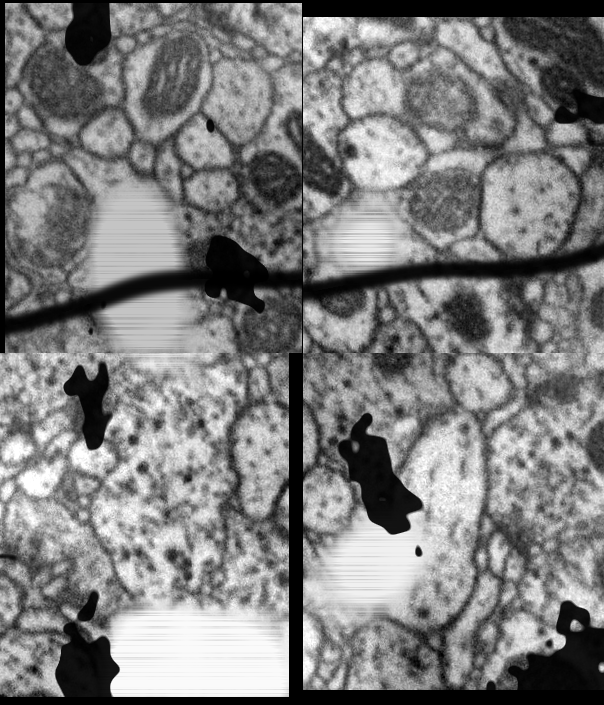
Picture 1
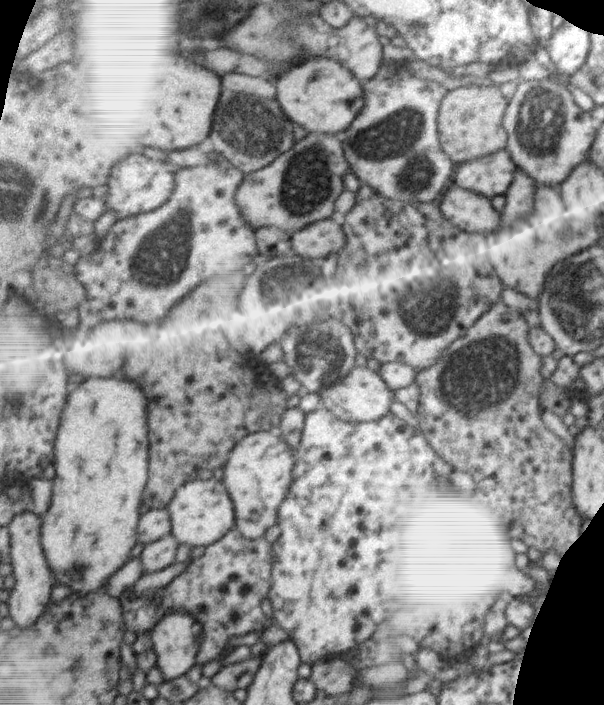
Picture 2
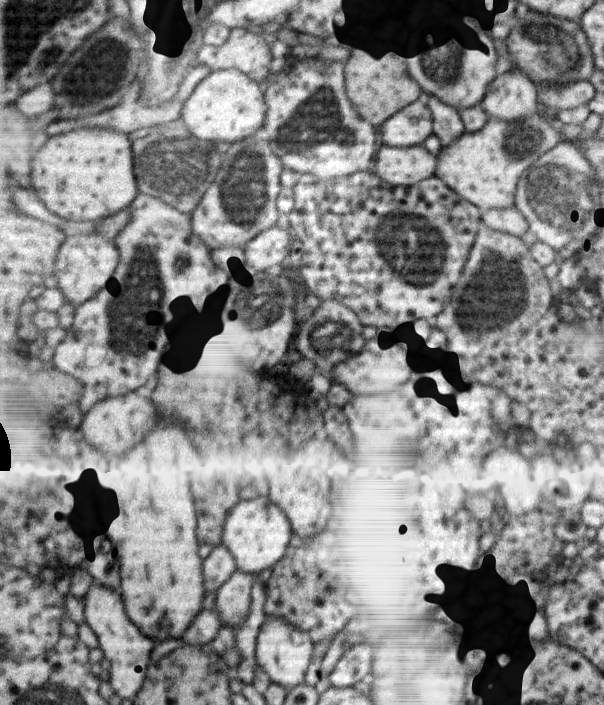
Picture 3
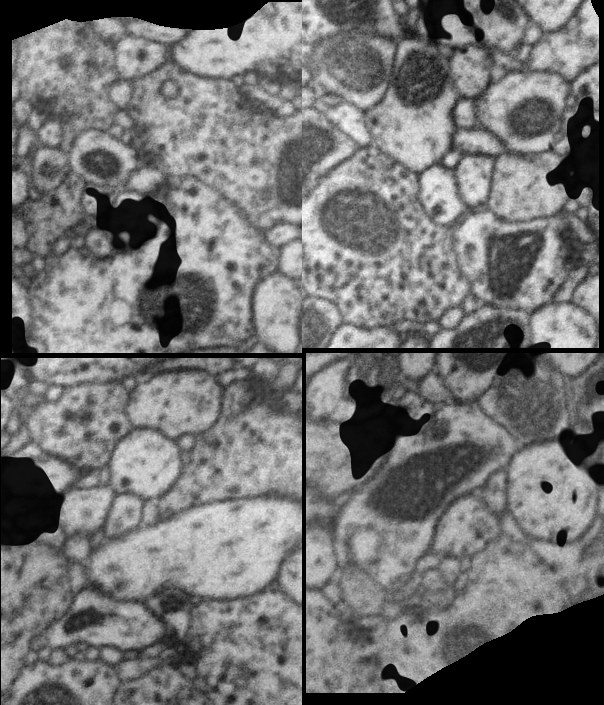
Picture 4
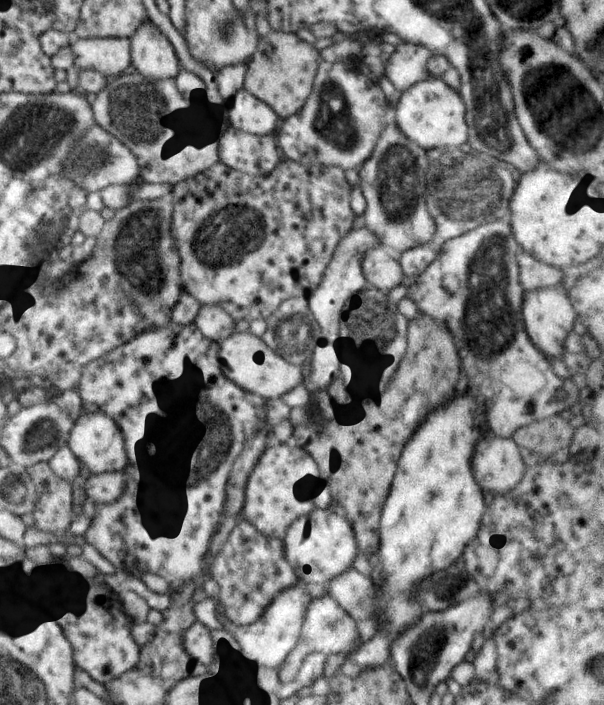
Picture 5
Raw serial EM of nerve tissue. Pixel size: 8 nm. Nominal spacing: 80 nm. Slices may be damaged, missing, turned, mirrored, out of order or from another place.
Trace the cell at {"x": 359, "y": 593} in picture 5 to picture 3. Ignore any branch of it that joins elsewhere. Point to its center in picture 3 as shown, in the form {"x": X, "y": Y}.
{"x": 219, "y": 565}

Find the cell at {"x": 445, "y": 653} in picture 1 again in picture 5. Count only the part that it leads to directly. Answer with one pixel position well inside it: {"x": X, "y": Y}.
{"x": 425, "y": 654}

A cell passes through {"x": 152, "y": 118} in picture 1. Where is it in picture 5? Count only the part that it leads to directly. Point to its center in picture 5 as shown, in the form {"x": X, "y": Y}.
{"x": 216, "y": 34}

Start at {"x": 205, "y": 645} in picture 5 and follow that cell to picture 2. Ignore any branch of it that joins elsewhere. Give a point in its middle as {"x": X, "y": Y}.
{"x": 227, "y": 679}

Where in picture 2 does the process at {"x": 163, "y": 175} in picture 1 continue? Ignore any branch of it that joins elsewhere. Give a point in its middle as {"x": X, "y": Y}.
{"x": 518, "y": 196}

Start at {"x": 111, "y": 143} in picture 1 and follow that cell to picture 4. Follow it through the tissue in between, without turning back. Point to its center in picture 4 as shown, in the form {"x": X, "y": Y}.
{"x": 470, "y": 67}

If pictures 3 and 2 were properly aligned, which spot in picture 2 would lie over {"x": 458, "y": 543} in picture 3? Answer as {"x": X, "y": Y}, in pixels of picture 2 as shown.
{"x": 379, "y": 593}

